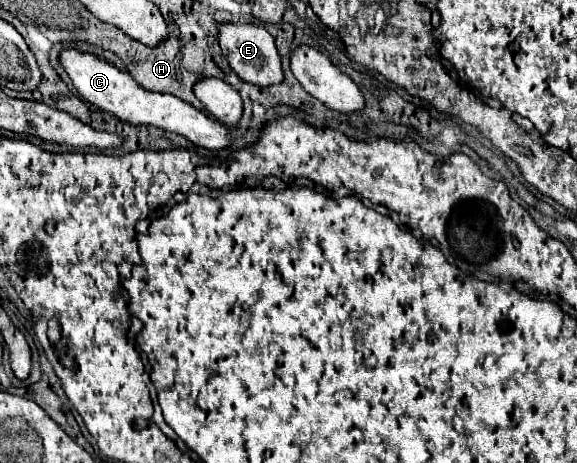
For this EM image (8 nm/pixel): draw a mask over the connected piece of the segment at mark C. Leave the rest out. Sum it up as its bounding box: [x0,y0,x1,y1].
[58,49,228,149]

